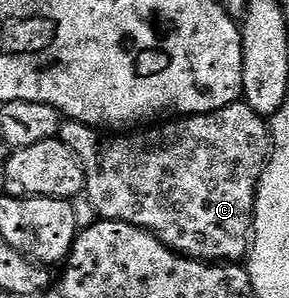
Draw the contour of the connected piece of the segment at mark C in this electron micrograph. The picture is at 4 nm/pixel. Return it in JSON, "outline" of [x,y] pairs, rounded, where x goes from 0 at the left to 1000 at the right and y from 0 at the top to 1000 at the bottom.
{"outline":[[[848,339],[796,346],[747,372],[727,372],[706,386],[640,386],[606,393],[595,413],[567,426],[522,419],[505,433],[467,433],[457,453],[439,446],[346,446],[304,413],[263,413],[256,406],[218,406],[204,419],[201,463],[232,480],[260,520],[287,547],[287,597],[294,604],[294,668],[315,678],[315,695],[332,708],[346,738],[401,735],[422,748],[460,748],[478,762],[498,762],[526,789],[547,795],[574,829],[619,846],[640,862],[664,862],[692,876],[827,876],[858,852],[875,765],[882,758],[882,638],[896,631],[896,601],[910,587],[910,557],[924,550],[931,497],[941,490],[931,450],[931,413],[913,389],[886,379]]]}

